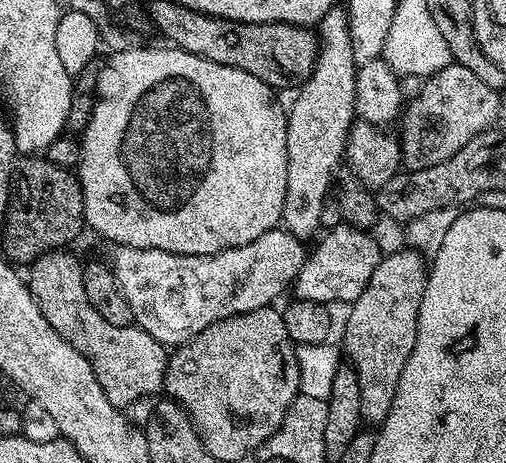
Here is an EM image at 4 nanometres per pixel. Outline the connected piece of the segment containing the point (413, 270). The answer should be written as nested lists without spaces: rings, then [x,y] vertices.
[[[387,251],[382,261],[372,270],[370,285],[348,308],[346,316],[346,352],[350,355],[356,378],[360,382],[360,414],[370,426],[381,426],[392,410],[400,373],[412,346],[416,346],[416,326],[420,302],[428,275],[428,260],[421,252]]]

